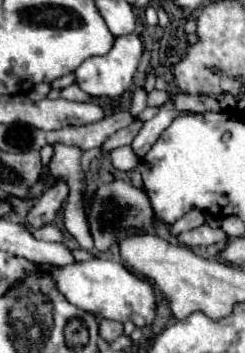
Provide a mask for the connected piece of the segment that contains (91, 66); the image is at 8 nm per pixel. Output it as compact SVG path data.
M127 34L127 36L115 38L115 44L113 44L113 48L107 54L91 56L75 70L79 88L83 92L87 92L91 98L121 96L129 88L129 84L131 84L131 78L133 78L133 74L137 70L137 64L141 60L141 52L143 52L141 40L135 34Z

